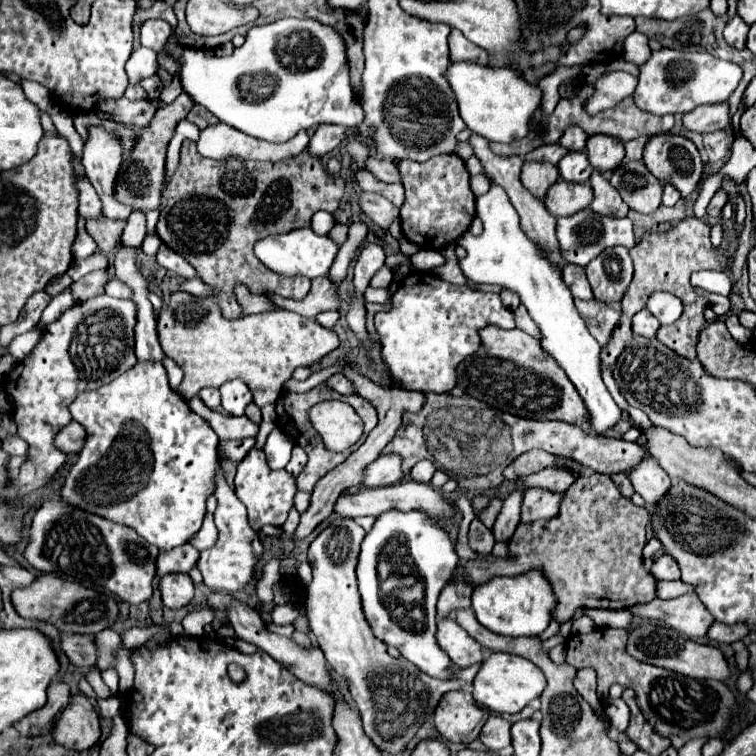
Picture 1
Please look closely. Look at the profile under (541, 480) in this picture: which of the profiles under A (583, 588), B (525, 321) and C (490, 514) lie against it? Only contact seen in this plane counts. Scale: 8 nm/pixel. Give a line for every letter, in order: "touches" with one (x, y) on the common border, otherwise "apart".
A: touches (570, 485)
B: apart
C: apart

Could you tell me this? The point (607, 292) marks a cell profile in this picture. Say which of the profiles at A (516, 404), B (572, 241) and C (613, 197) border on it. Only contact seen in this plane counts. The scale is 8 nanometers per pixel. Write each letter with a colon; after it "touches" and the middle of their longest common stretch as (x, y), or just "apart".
A: apart
B: touches (607, 248)
C: apart

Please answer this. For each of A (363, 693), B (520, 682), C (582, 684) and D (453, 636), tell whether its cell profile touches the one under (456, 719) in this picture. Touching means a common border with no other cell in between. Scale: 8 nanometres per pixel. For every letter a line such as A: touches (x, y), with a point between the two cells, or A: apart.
A: touches (442, 696)
B: touches (479, 702)
C: apart
D: apart

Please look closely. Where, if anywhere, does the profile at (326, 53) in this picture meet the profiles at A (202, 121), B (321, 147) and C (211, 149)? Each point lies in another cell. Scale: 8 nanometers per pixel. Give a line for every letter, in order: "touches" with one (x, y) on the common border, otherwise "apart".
A: touches (208, 110)
B: touches (333, 124)
C: touches (260, 138)

